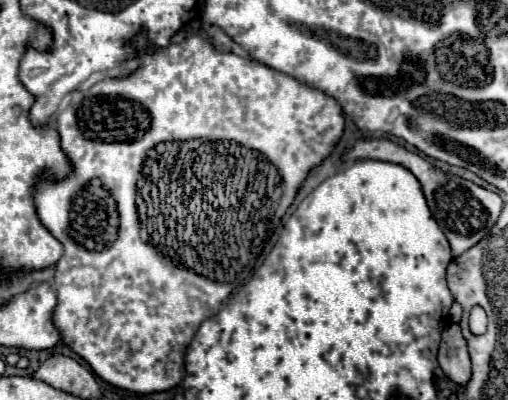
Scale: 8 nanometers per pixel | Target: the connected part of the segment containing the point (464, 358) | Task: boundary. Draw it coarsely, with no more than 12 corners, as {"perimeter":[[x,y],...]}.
{"perimeter":[[454,322],[442,332],[438,362],[456,384],[472,376],[466,340]]}

